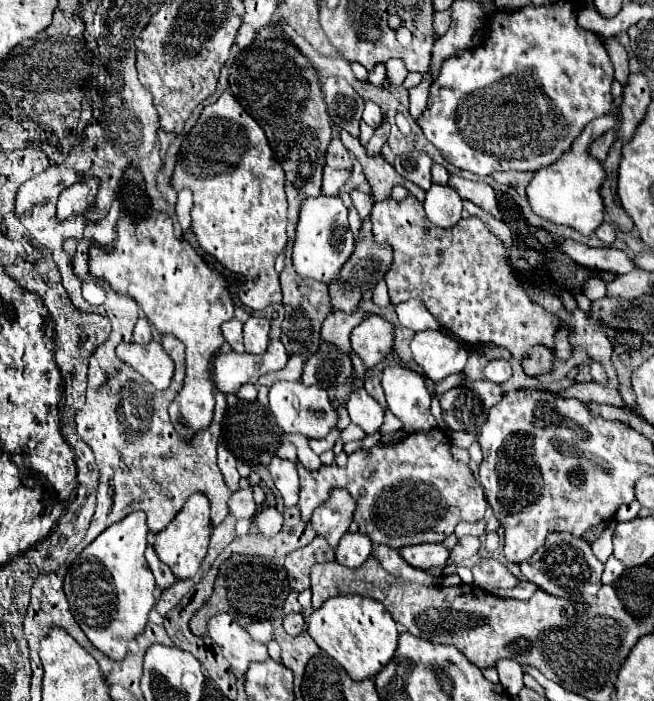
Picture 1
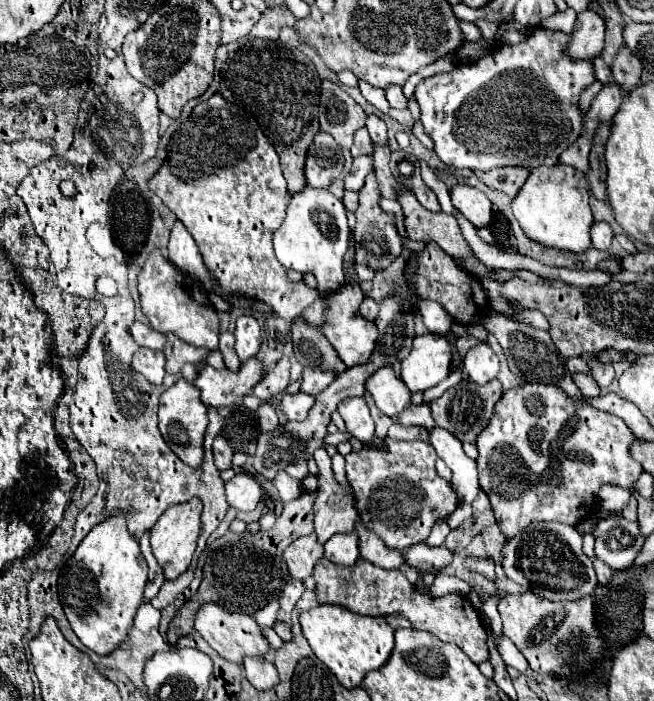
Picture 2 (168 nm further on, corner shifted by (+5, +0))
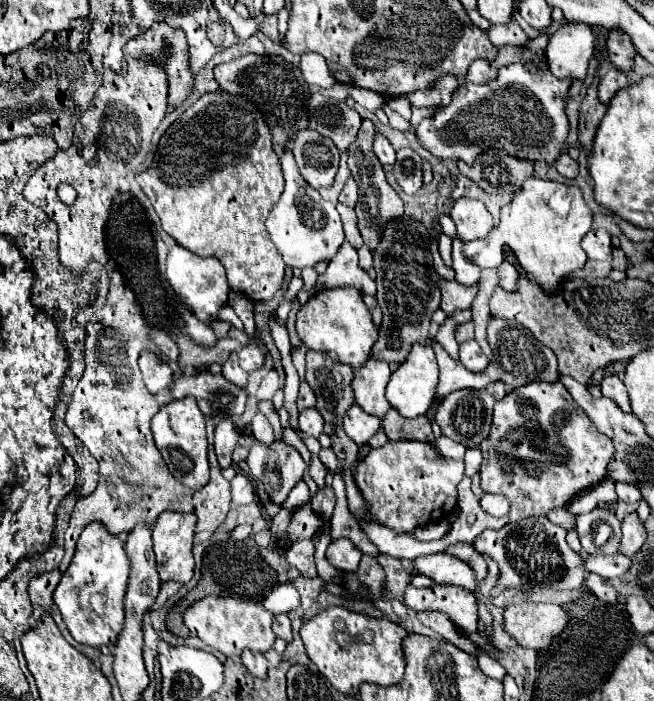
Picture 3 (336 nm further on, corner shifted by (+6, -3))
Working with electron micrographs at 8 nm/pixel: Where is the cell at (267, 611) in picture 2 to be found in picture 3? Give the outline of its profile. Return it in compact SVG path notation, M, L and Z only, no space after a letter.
M282 583L278 585L272 593L266 595L262 607L272 613L274 617L276 615L282 615L282 613L290 613L292 609L296 609L300 605L300 595L298 591L292 587L292 583Z

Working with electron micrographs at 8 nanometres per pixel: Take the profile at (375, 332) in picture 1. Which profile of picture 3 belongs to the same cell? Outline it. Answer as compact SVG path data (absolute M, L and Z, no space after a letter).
M354 287L322 289L318 291L318 295L314 293L298 313L296 331L298 337L308 345L308 349L324 351L336 363L348 363L352 369L364 365L364 361L370 357L372 345L378 339L378 329L372 323L368 307L362 301L362 293Z

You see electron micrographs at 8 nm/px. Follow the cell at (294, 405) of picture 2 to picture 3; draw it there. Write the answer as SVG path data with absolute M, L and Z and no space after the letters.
M314 407L304 409L304 411L298 413L298 425L304 433L318 437L322 433L322 415Z

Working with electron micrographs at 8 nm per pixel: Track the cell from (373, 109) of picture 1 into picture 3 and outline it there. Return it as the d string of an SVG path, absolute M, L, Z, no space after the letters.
M376 133L376 139L374 139L374 153L378 157L378 161L386 167L386 165L392 165L396 161L396 153L394 153L394 147L392 143L382 135L382 133Z

